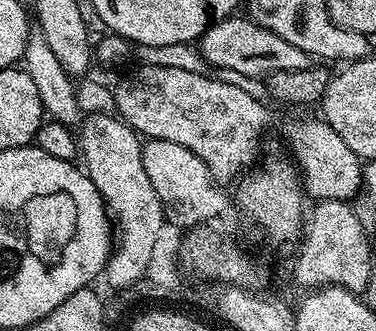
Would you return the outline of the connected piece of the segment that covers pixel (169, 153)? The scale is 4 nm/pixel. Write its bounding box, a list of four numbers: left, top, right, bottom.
[142,138,230,229]

